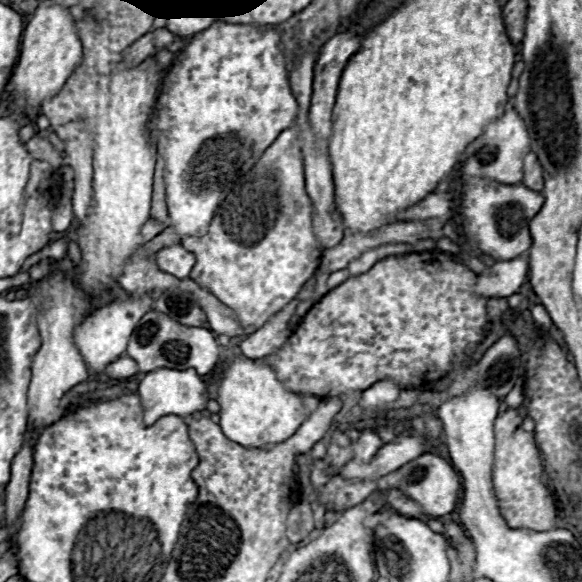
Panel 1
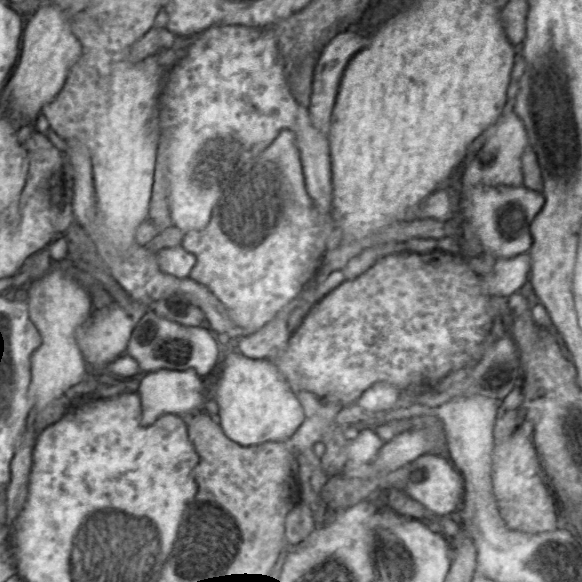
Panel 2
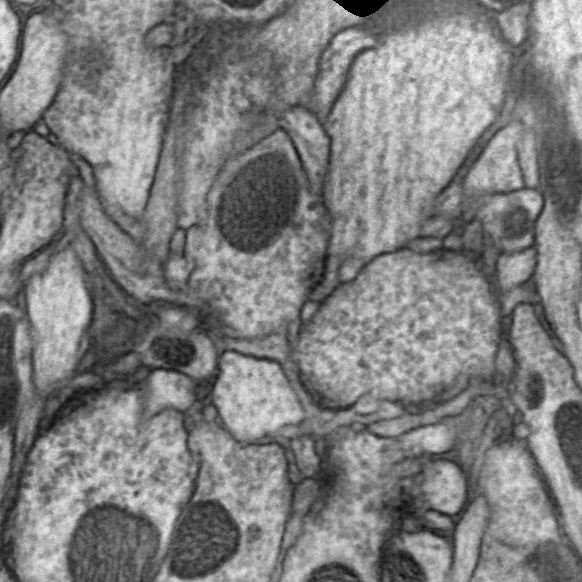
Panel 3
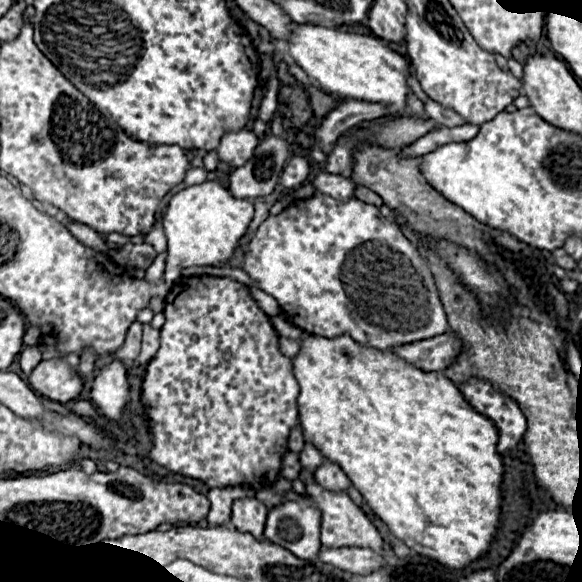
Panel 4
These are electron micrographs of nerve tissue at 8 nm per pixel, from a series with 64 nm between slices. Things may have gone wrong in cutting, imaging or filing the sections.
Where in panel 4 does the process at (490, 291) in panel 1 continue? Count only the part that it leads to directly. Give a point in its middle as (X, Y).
(249, 515)

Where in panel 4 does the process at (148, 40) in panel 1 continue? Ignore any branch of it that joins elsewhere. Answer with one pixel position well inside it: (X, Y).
(573, 246)

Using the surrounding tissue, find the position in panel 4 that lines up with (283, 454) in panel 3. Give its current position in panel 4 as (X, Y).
(138, 234)

